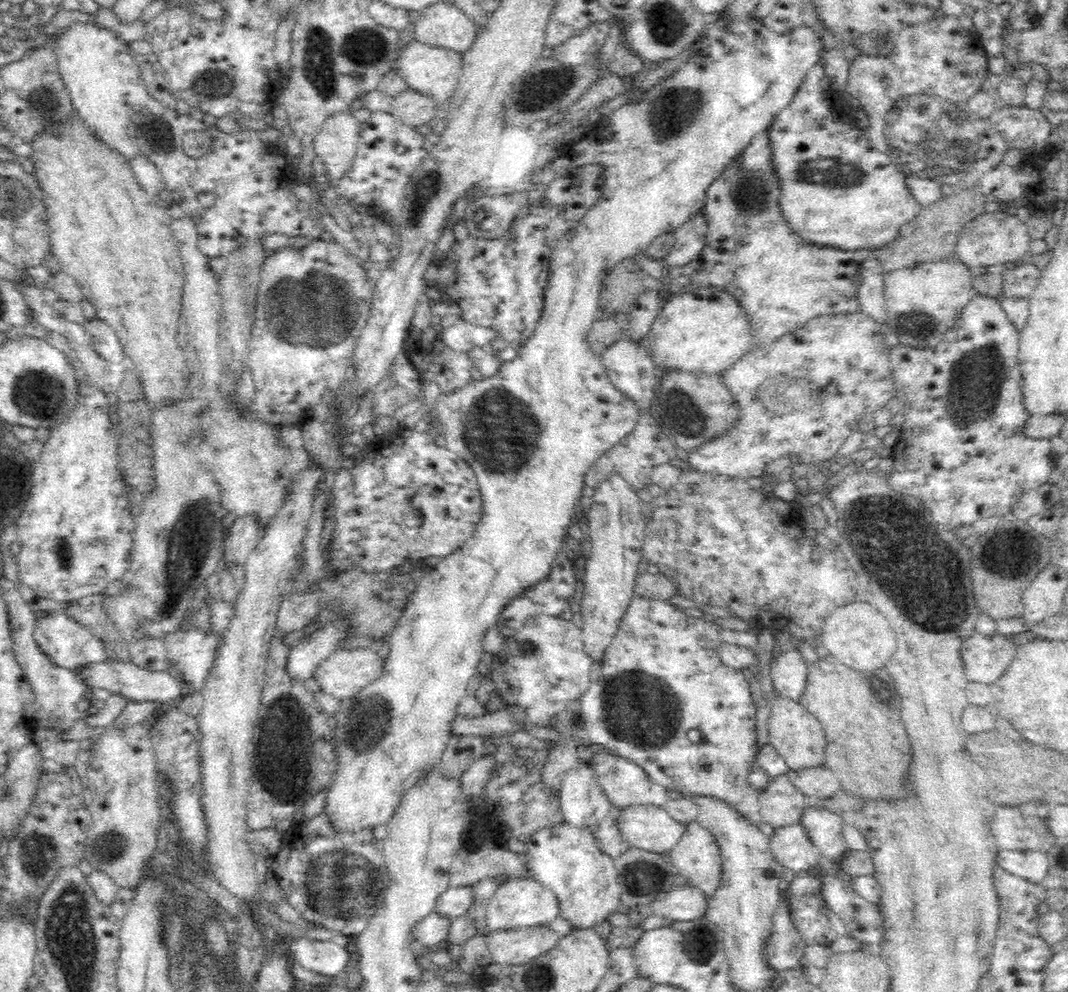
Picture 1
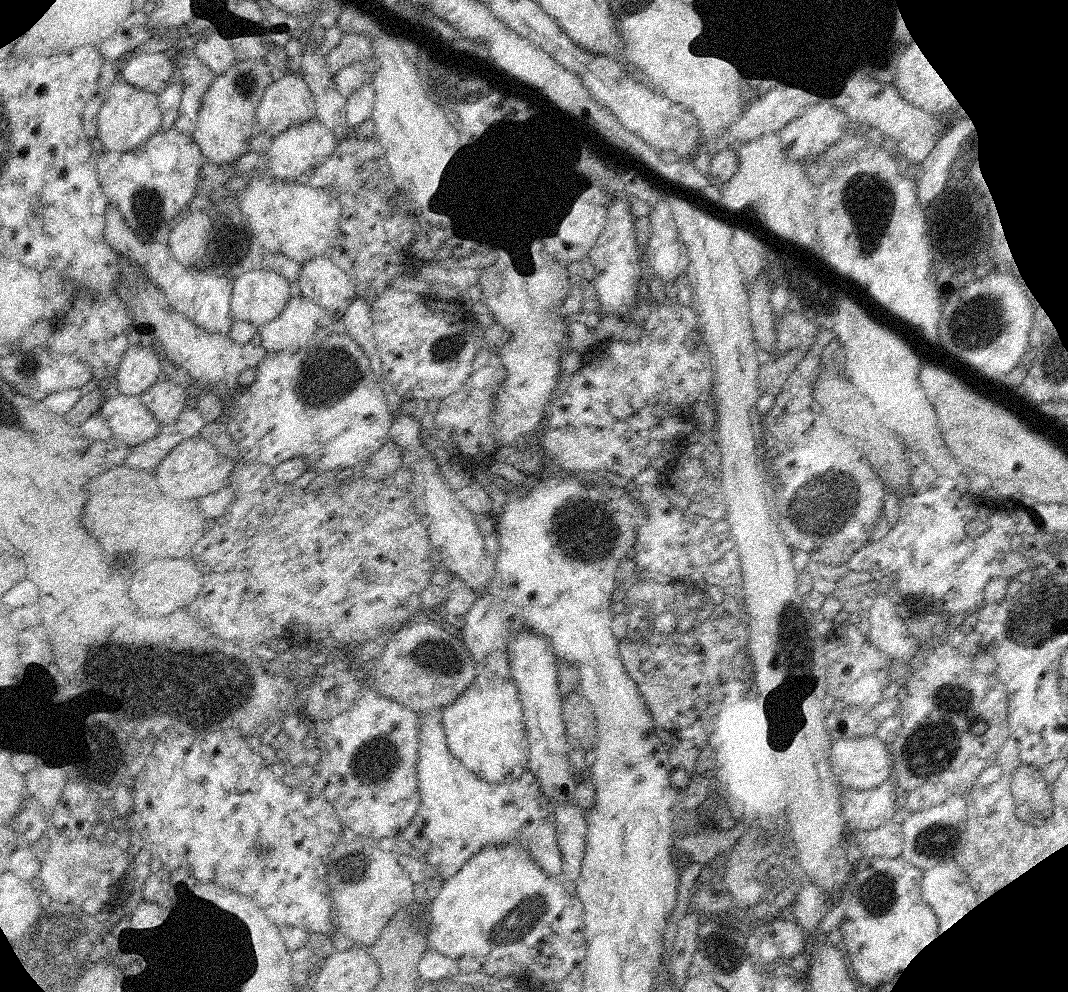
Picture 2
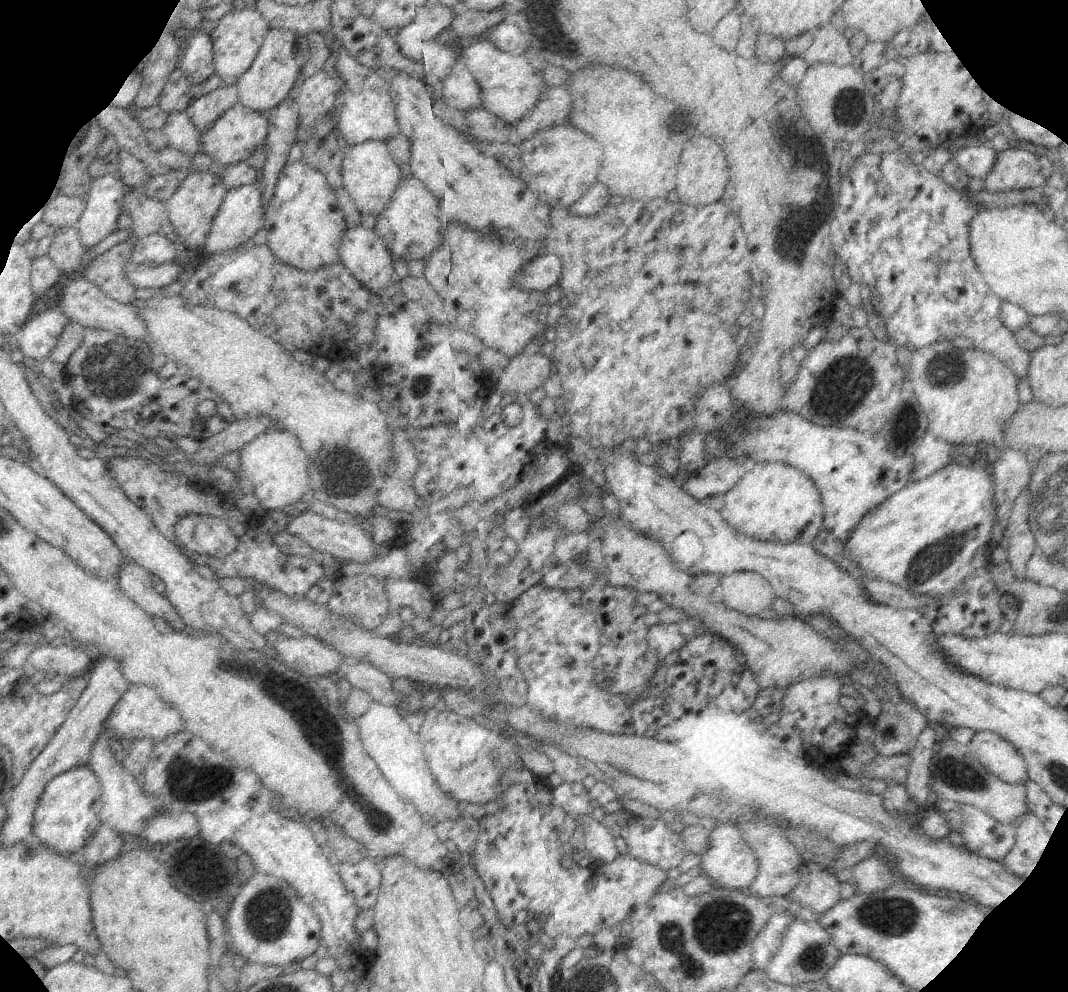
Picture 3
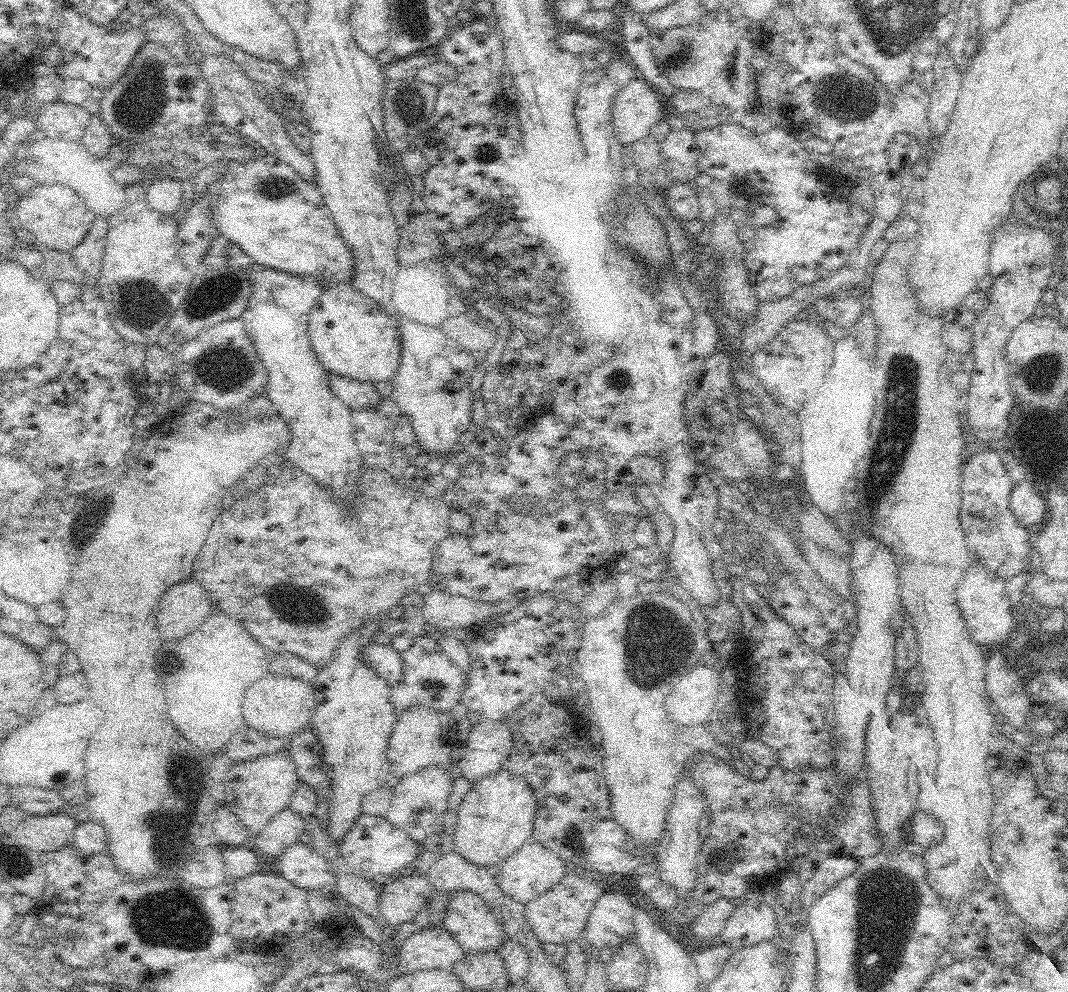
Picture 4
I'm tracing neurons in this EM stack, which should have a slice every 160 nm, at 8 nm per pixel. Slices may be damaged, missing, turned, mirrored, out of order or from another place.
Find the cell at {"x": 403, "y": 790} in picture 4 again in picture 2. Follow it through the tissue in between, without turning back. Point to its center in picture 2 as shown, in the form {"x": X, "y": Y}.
{"x": 259, "y": 297}

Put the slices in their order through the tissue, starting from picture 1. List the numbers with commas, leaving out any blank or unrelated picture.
1, 2, 3, 4

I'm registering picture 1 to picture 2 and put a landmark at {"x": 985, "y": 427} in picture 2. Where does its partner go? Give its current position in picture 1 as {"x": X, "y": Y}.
{"x": 140, "y": 276}

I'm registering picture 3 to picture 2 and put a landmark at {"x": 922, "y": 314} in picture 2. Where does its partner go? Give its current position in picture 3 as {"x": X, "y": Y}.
{"x": 262, "y": 850}

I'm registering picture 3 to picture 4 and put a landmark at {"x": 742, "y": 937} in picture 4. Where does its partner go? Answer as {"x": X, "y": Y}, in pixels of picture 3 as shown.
{"x": 42, "y": 326}

